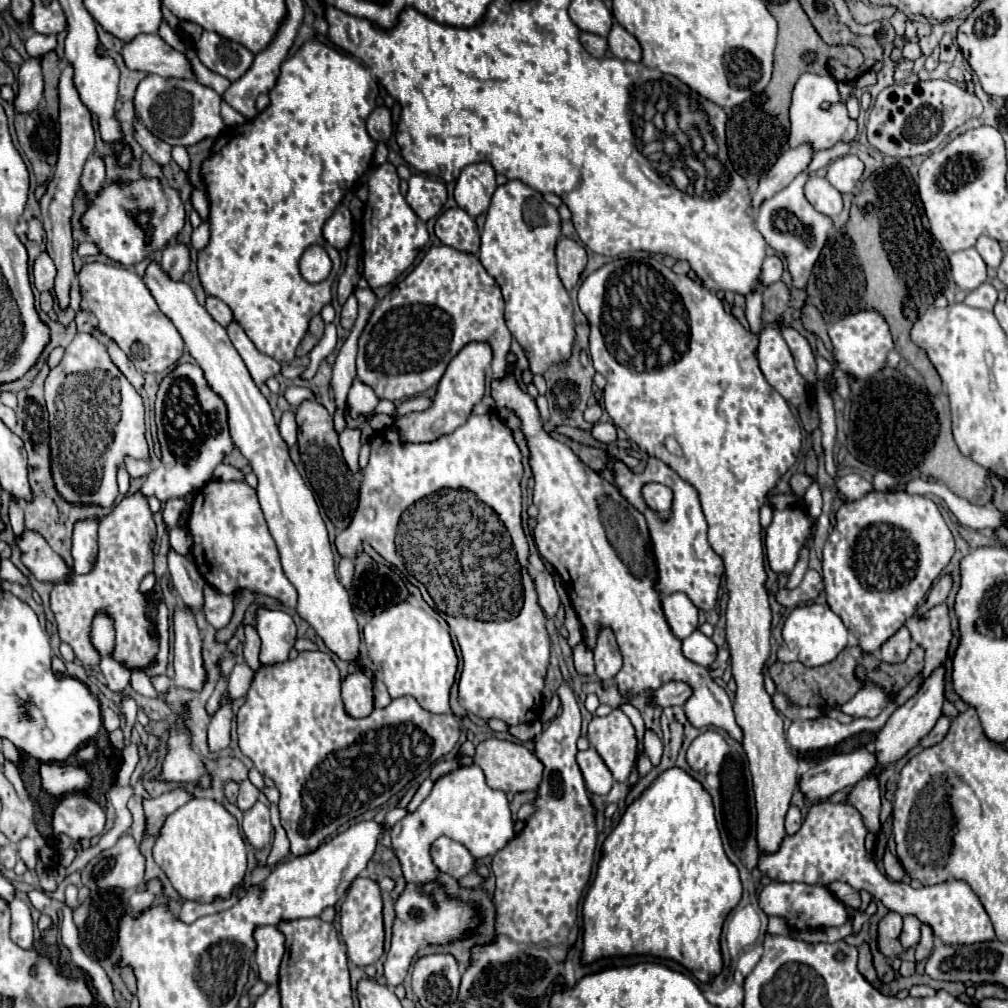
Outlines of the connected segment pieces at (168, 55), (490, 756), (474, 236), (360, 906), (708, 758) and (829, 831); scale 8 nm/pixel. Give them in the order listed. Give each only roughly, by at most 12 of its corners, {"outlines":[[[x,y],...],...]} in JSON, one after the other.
{"outlines":[[[160,35],[124,43],[128,69],[196,79],[188,55]],[[490,737],[474,763],[488,787],[536,791],[542,761],[524,745]],[[460,207],[438,215],[434,233],[442,245],[476,255],[476,221]],[[358,877],[340,927],[348,959],[374,965],[384,953],[378,883]],[[718,731],[690,743],[694,771],[718,773],[730,747]],[[818,799],[772,881],[866,889],[946,945],[994,939],[964,881],[912,889],[878,871],[856,807]]]}

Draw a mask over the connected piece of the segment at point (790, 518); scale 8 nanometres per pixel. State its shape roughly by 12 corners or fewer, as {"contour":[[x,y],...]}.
{"contour":[[774,511],[766,529],[766,559],[790,573],[808,545],[806,511]]}

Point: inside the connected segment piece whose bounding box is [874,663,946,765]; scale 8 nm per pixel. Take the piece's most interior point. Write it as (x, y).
(910, 722)

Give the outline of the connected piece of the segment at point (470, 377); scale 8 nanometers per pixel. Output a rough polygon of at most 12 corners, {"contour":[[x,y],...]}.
{"contour":[[486,343],[466,345],[432,405],[394,421],[400,443],[430,443],[468,421],[484,397]]}

